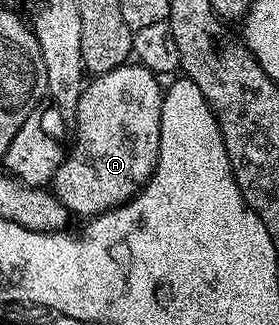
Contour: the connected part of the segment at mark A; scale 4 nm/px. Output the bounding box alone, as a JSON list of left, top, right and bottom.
[50,63,164,219]

